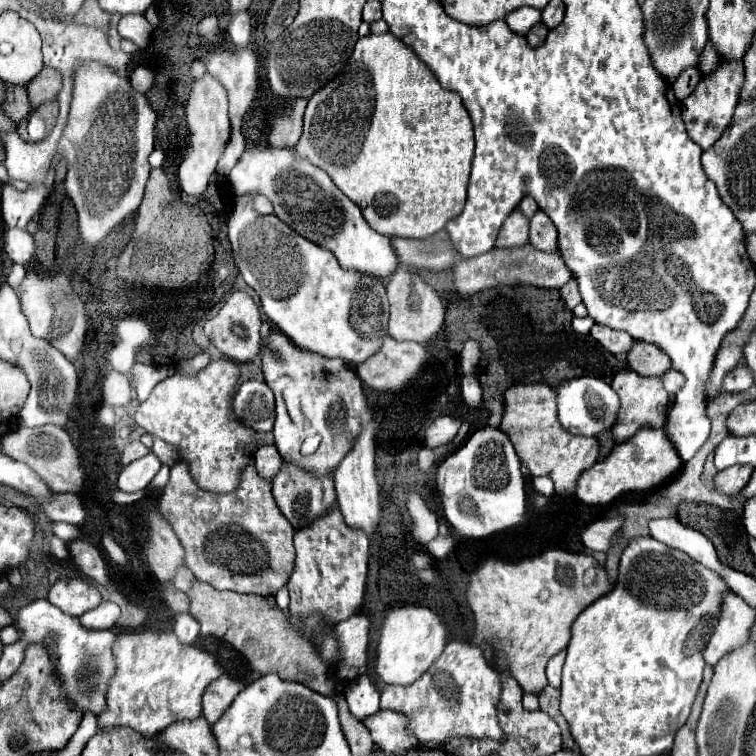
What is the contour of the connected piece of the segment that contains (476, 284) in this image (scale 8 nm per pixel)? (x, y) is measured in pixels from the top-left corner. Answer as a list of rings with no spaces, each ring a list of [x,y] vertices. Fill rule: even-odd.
[[[531,244],[519,246],[517,250],[501,250],[493,248],[487,254],[477,258],[461,258],[453,266],[453,284],[461,294],[475,294],[485,288],[495,286],[511,286],[511,284],[527,284],[537,288],[561,288],[571,278],[563,258],[559,252],[541,252]]]

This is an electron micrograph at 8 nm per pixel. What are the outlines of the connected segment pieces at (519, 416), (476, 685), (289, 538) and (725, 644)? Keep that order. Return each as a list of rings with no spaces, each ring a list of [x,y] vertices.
[[[517,384],[505,392],[505,412],[501,430],[509,434],[523,464],[529,466],[531,476],[549,476],[559,496],[575,494],[577,480],[583,470],[589,470],[599,456],[599,442],[569,434],[557,418],[557,394],[547,384]]]
[[[451,640],[441,658],[417,680],[413,688],[387,688],[381,694],[381,708],[407,716],[407,730],[421,744],[433,742],[441,746],[451,738],[489,738],[505,740],[499,724],[497,702],[501,698],[499,674],[487,664],[481,648]]]
[[[177,462],[177,464],[171,468],[171,478],[169,478],[167,486],[163,488],[163,494],[161,494],[161,500],[159,500],[159,512],[161,512],[161,516],[169,522],[169,526],[173,528],[173,532],[177,534],[181,546],[185,548],[185,564],[187,564],[187,568],[195,574],[195,578],[197,578],[199,582],[211,584],[211,586],[217,588],[217,590],[233,590],[233,592],[241,592],[241,594],[261,594],[261,596],[271,594],[271,596],[275,596],[275,594],[287,584],[287,580],[291,578],[291,572],[293,572],[293,568],[295,568],[295,548],[293,548],[293,534],[295,534],[295,530],[293,530],[293,526],[287,522],[287,518],[279,514],[279,508],[277,508],[277,504],[275,504],[275,500],[273,500],[273,494],[271,494],[271,482],[265,482],[265,480],[257,474],[257,470],[255,470],[253,464],[249,464],[249,466],[243,470],[239,490],[235,490],[233,494],[213,494],[213,492],[201,490],[201,488],[193,482],[193,478],[191,478],[189,468],[187,468],[185,462]]]
[[[727,594],[721,610],[721,618],[705,648],[705,662],[715,666],[729,652],[749,642],[751,626],[755,622],[755,610],[737,594]]]

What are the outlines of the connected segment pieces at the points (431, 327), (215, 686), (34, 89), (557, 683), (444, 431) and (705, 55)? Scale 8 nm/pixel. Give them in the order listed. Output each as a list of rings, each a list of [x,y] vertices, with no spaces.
[[[399,266],[399,270],[387,282],[387,296],[389,296],[389,306],[391,306],[391,318],[389,318],[391,338],[427,344],[441,332],[445,306],[441,298],[437,296],[437,292],[431,286],[427,286],[419,274],[413,274],[407,268]]]
[[[227,674],[219,676],[217,680],[213,680],[205,694],[203,694],[203,716],[207,718],[209,724],[217,722],[221,718],[221,714],[231,706],[231,702],[235,700],[235,696],[243,690],[243,682],[229,678]]]
[[[43,68],[41,74],[37,74],[37,78],[33,78],[33,82],[29,82],[29,86],[27,86],[31,106],[37,108],[43,102],[55,100],[61,90],[61,80],[63,80],[63,76],[59,70]]]
[[[565,650],[555,654],[549,664],[547,664],[547,680],[553,688],[561,688],[561,668],[563,668],[563,662],[565,662]]]
[[[451,416],[437,418],[425,432],[425,446],[437,448],[437,446],[453,442],[459,428],[461,428],[461,420],[457,420],[457,418],[451,418]]]
[[[707,42],[705,48],[703,48],[703,52],[701,52],[701,56],[699,56],[697,68],[699,68],[701,74],[711,74],[717,68],[717,64],[719,64],[719,56],[717,56],[713,44]]]

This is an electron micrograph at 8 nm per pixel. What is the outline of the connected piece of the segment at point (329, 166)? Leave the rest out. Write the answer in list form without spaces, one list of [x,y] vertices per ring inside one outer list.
[[[389,32],[359,38],[347,70],[309,98],[303,116],[303,136],[295,146],[297,158],[305,158],[325,170],[335,186],[361,208],[367,224],[391,238],[427,238],[461,214],[473,150],[473,124],[461,98],[441,88],[435,74],[417,58],[413,48],[401,44]]]

